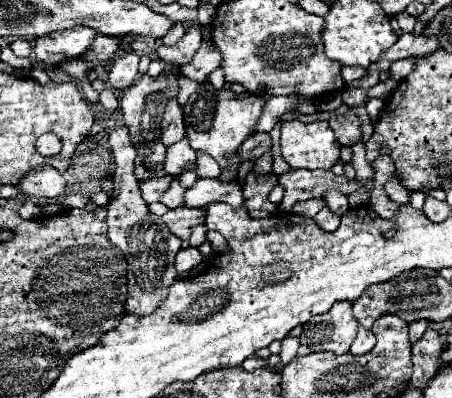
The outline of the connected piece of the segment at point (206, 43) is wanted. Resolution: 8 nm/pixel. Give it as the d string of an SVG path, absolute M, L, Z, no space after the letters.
M203 26L201 28L203 34L203 44L199 48L199 52L193 56L193 62L189 62L189 66L183 66L181 72L193 80L197 80L199 84L207 82L207 76L221 64L221 52L219 48L209 40L211 38L211 28Z

